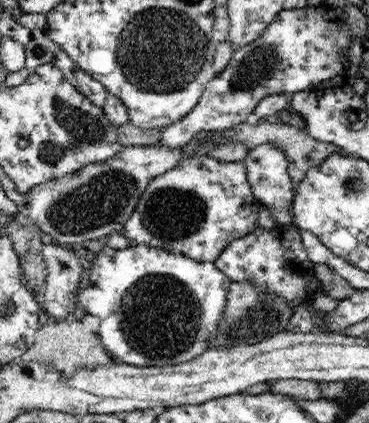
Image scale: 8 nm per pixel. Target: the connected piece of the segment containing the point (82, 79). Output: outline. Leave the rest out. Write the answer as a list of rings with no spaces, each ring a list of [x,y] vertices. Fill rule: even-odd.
[[[61,52],[54,62],[61,66],[61,71],[67,76],[69,83],[72,84],[81,95],[86,96],[89,103],[101,108],[104,107],[104,103],[106,103],[106,99],[110,95],[108,90],[104,88],[104,85],[92,79],[92,76],[88,75],[88,72],[76,67],[72,59],[65,58]]]

